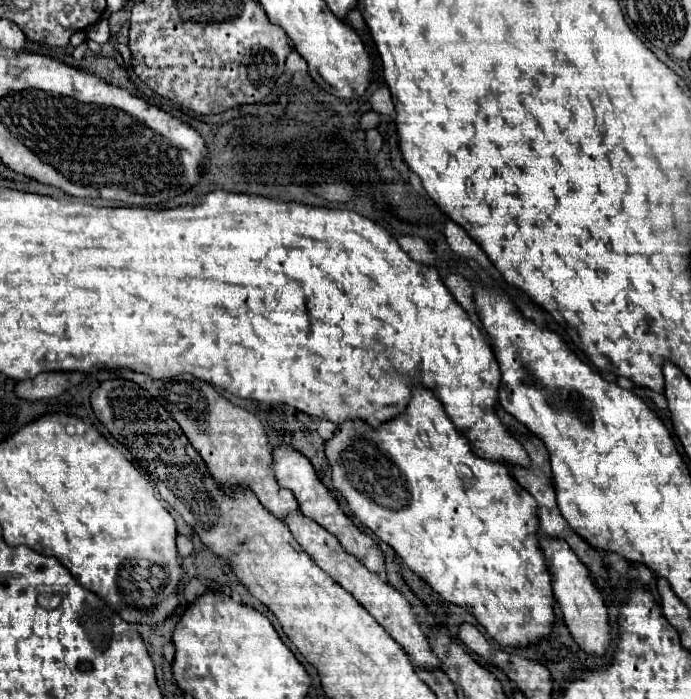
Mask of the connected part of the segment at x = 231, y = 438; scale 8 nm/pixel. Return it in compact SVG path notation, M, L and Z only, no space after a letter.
M118 369L116 373L126 379L132 379L134 383L150 391L150 395L154 395L154 399L158 399L166 407L166 411L184 429L186 437L202 455L208 465L208 471L212 473L212 477L216 477L220 485L248 485L256 493L258 501L278 519L298 507L298 501L294 499L292 491L276 483L272 471L272 449L268 445L262 423L250 411L230 403L210 383L200 381L192 375L156 381L144 373L128 369Z

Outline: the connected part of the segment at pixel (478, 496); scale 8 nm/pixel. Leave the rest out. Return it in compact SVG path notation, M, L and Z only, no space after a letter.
M420 385L414 387L412 399L410 399L410 405L406 407L406 411L402 415L398 415L396 419L380 425L378 431L368 427L364 421L348 421L348 423L338 425L338 431L326 443L326 457L332 467L332 483L346 497L348 507L356 515L356 519L362 525L366 525L368 529L372 529L376 533L376 537L380 537L384 543L388 543L404 559L404 563L416 575L420 575L440 597L444 597L448 603L468 609L468 613L472 613L478 619L478 623L488 631L488 635L494 641L498 641L504 647L520 649L520 647L528 647L528 645L534 645L534 643L546 639L552 633L552 627L554 627L552 577L550 577L550 571L548 571L548 565L544 561L544 553L542 553L542 547L538 541L540 525L538 525L536 499L516 483L516 479L510 475L506 465L480 459L478 455L472 453L468 439L464 439L464 435L460 435L452 427L452 421L446 417L440 401L436 401L436 397L432 397L432 391L428 391Z

